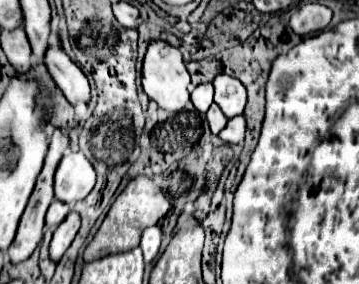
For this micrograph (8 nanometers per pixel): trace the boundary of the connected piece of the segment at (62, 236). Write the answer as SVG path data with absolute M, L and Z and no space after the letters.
M69 211L67 219L63 219L61 225L55 229L55 235L53 235L53 241L51 241L51 247L49 247L49 253L51 253L53 261L59 261L63 257L63 253L67 251L67 247L75 239L75 235L79 231L79 225L81 225L79 213Z

